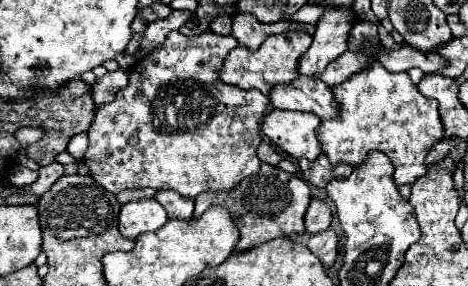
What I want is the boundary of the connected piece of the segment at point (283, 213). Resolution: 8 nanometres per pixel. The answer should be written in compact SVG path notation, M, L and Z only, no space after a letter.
M261 164L261 170L257 176L249 176L249 178L241 180L229 192L221 192L221 194L205 192L203 196L197 196L193 218L201 218L201 214L205 214L205 210L209 210L211 206L227 208L241 234L237 252L247 252L247 250L251 250L259 244L265 244L269 240L275 240L279 236L291 236L291 234L305 232L303 216L307 212L309 202L311 202L311 194L309 194L309 186L305 180L301 180L295 174L287 174L287 172L279 170L277 166Z

